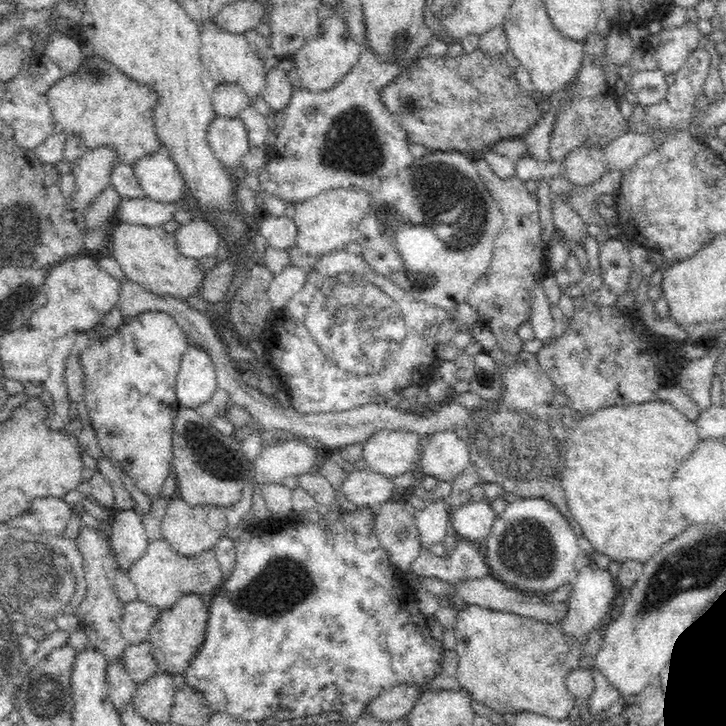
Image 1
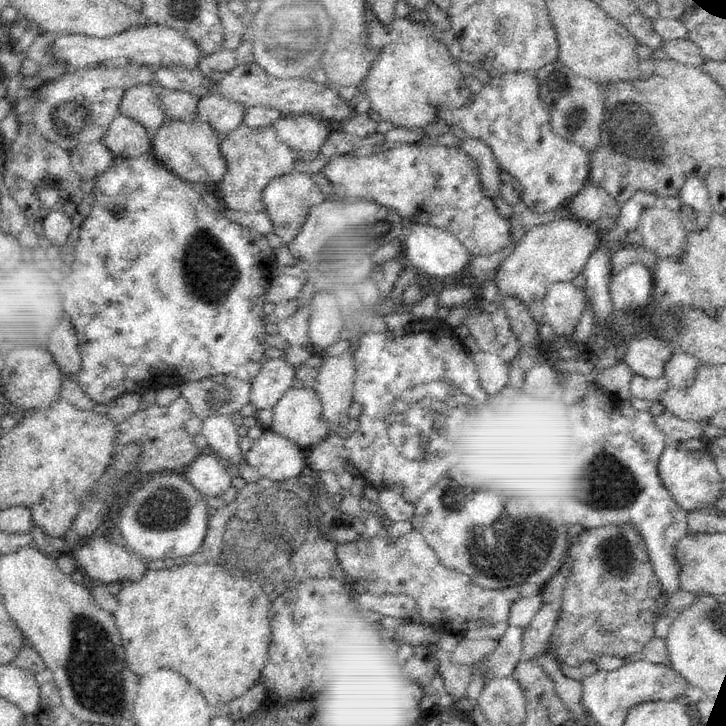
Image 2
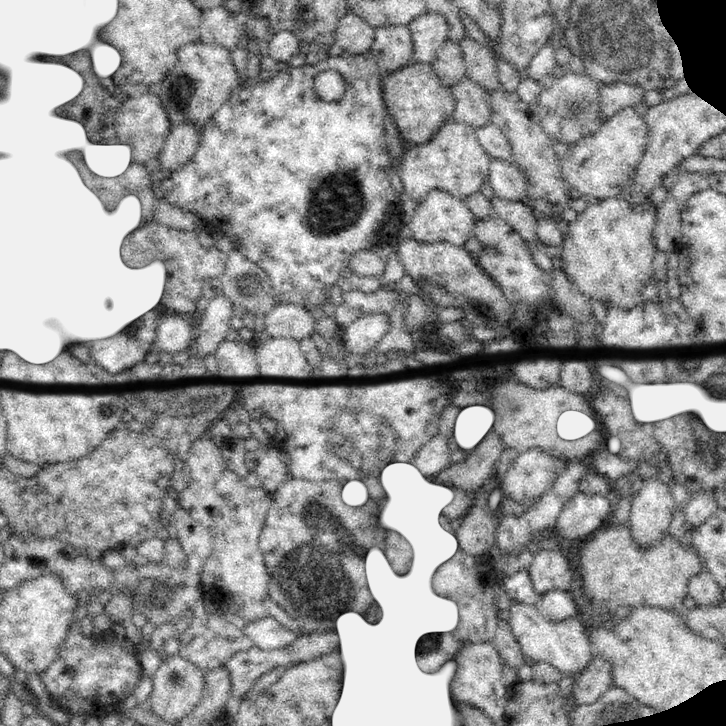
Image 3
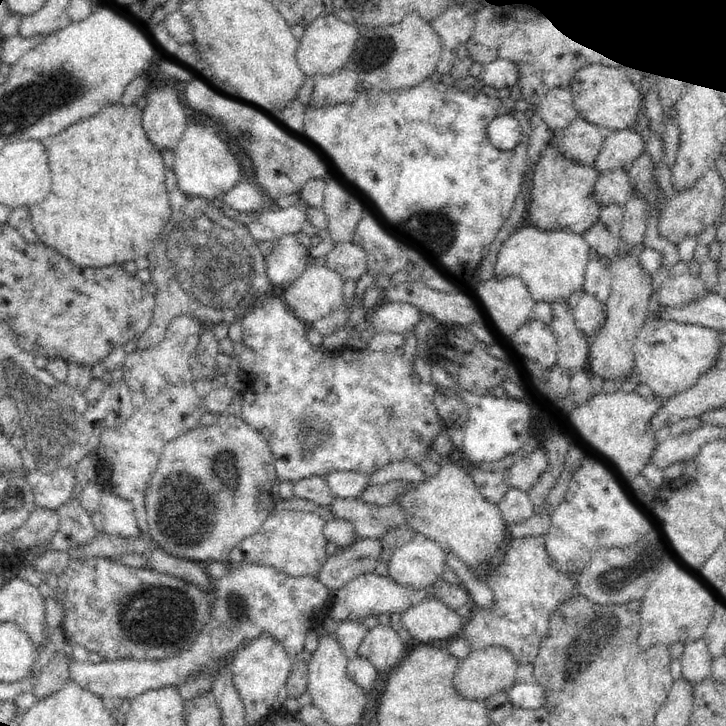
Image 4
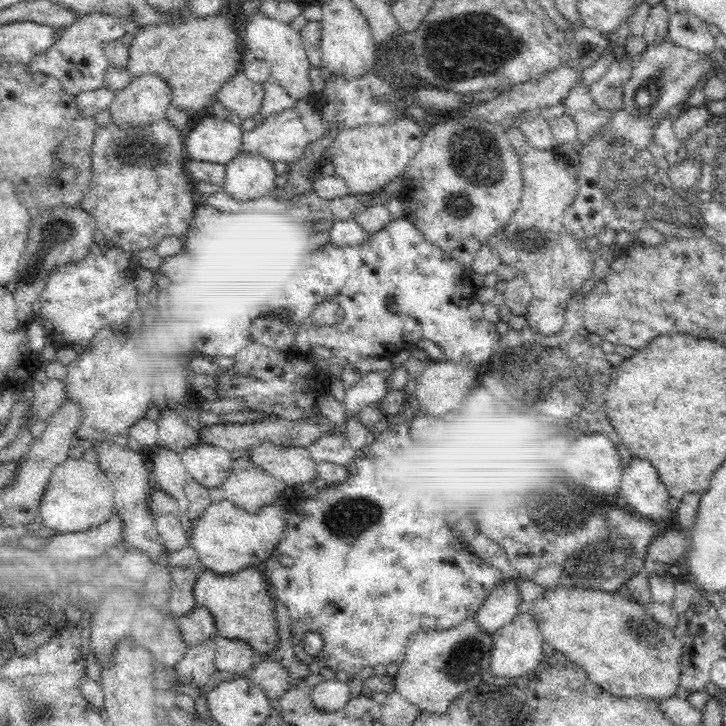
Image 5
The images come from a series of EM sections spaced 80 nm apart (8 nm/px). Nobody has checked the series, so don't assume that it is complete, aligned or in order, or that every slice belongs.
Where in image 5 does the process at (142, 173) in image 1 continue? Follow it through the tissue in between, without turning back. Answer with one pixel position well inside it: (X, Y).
(215, 140)

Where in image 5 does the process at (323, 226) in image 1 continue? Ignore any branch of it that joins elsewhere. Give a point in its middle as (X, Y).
(369, 158)

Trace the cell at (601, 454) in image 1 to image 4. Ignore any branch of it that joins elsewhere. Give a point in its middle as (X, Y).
(107, 202)

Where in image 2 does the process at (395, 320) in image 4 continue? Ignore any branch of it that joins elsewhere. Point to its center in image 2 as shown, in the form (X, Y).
(325, 323)

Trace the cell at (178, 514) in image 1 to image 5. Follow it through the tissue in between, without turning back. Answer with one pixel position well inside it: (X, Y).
(249, 488)

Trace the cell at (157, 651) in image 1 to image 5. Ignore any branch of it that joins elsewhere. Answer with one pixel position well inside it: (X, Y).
(244, 609)

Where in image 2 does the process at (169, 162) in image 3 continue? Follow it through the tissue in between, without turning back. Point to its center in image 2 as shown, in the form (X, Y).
(61, 344)

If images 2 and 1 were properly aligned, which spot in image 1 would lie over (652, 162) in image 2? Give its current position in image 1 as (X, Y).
(39, 197)

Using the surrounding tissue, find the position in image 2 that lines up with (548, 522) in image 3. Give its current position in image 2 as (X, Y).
(613, 325)

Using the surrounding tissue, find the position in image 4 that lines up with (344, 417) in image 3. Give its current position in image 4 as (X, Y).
(313, 397)

